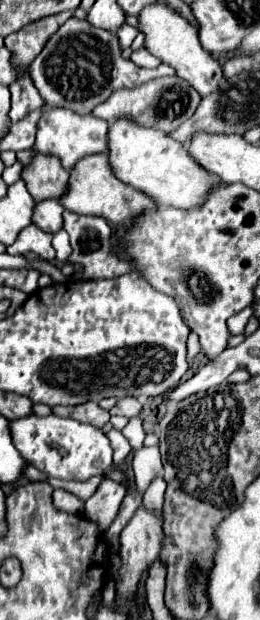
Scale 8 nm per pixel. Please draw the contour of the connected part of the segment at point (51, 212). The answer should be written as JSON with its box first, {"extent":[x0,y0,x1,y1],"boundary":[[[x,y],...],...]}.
{"extent":[33,200,63,232],"boundary":[[[43,200],[43,202],[37,202],[35,208],[33,208],[33,224],[39,226],[41,230],[45,232],[59,232],[63,228],[63,208],[57,200]]]}

